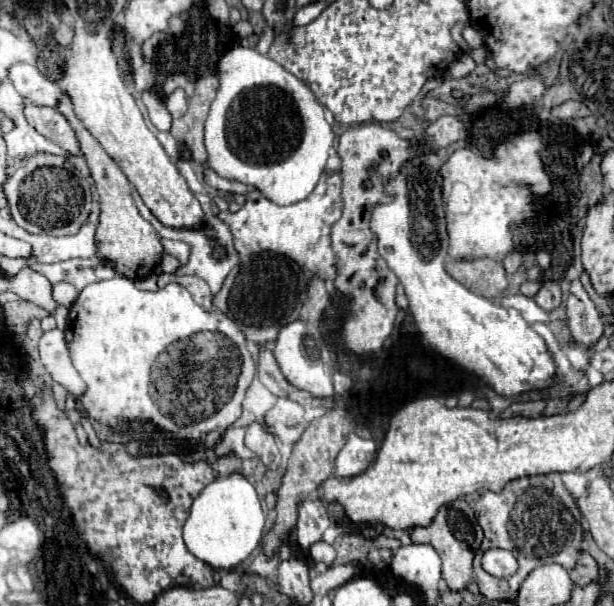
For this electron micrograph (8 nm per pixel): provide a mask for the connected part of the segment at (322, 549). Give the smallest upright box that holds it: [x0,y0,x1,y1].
[309,540,335,566]

